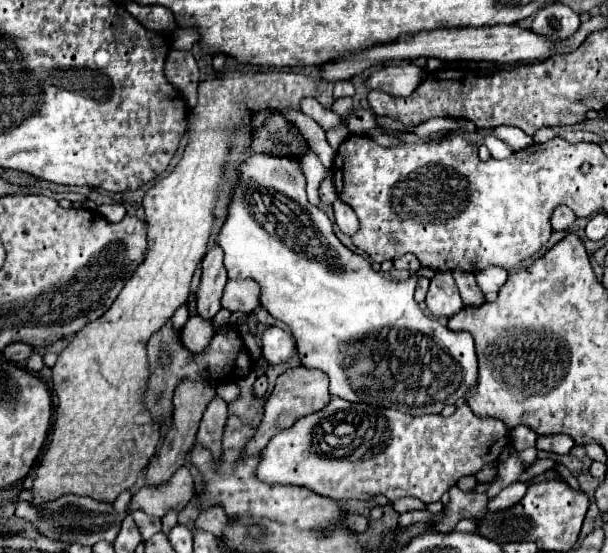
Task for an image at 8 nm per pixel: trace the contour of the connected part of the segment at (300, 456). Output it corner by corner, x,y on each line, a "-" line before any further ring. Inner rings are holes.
333,398
323,410
299,418
291,428
275,434
269,444
261,450
257,464
257,478
267,484
291,484
313,490
319,496
333,500
367,498
375,494
387,496
391,502
403,496
415,496
425,504
441,500
441,496
461,476
477,474
485,464
497,462
499,454
511,442
509,430
501,420
479,418
465,404
451,416
427,414
409,416
395,408
375,408
369,404
353,404
341,398

